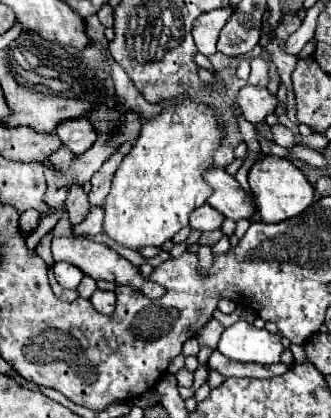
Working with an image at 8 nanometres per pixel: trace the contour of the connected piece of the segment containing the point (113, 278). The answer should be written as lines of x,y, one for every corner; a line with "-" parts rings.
53,238
51,242
51,254
53,254
53,260
59,262
59,260
65,260
77,268
81,268
83,274
95,278
95,280
109,280
109,282
115,282
115,284
127,284
127,286
135,286
137,290
143,290
143,294
147,294
149,298
159,298
163,296
163,288
159,284
153,284
153,282
147,282
139,270
123,256
119,256
115,250
111,250
109,246
105,244
97,244
97,242
91,242
87,238

